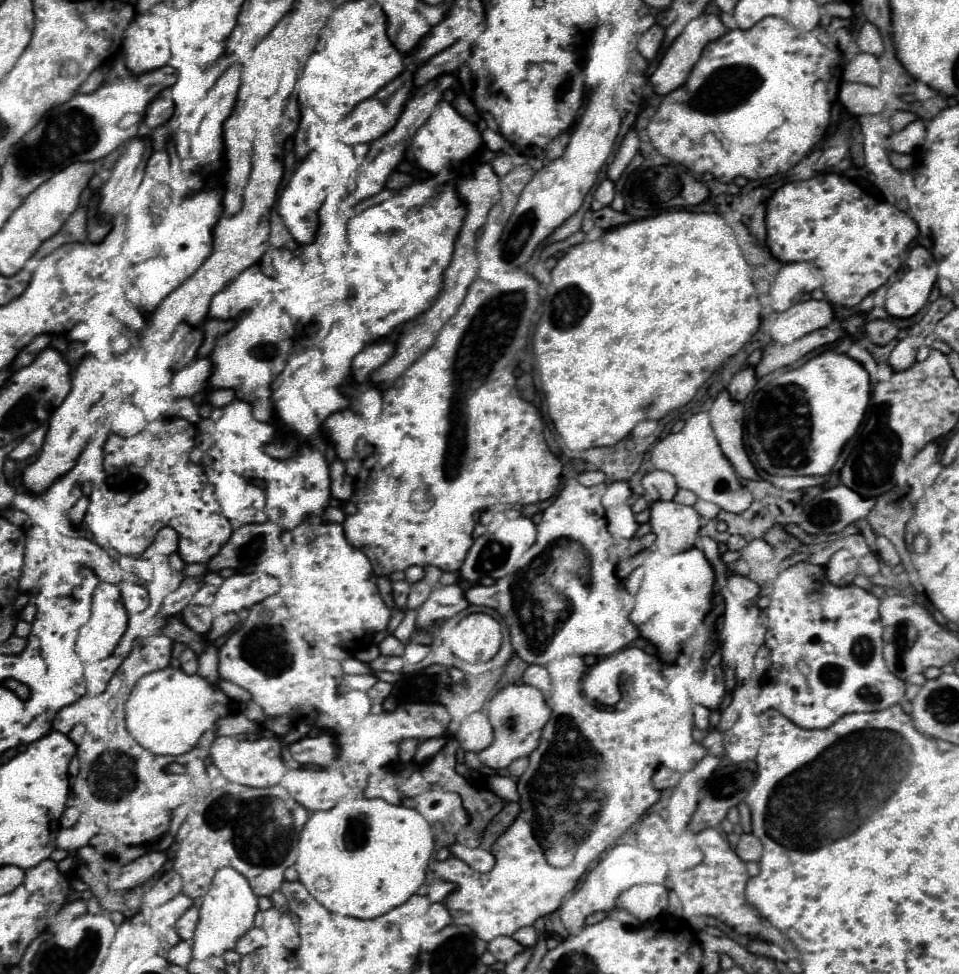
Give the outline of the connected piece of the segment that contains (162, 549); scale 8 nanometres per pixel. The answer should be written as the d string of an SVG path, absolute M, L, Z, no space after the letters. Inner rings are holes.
M168 526L162 528L156 534L156 538L154 538L154 546L156 546L156 550L160 554L166 554L166 556L170 556L172 552L176 552L176 548L178 548L178 534L176 534L176 530L172 530Z

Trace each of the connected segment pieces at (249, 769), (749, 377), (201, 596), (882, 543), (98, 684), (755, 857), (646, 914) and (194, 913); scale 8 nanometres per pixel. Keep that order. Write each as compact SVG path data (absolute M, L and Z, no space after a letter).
M216 736L216 740L210 746L210 760L218 768L218 772L236 784L252 786L252 788L266 788L280 782L280 778L286 772L286 766L280 758L282 742L278 738L258 738L254 742L250 740L236 740L226 736Z
M744 366L730 380L728 392L732 394L734 400L744 400L748 396L748 392L754 388L756 382L758 382L758 378L756 378L756 372L754 372L754 366Z
M204 584L204 586L200 586L198 592L194 594L192 602L194 602L194 604L202 604L202 606L210 606L210 604L214 602L214 592L216 592L216 590L218 590L216 586Z
M878 536L876 542L878 542L878 554L880 554L880 558L888 566L898 566L900 564L900 558L898 558L898 552L896 552L894 544L888 538L884 538L884 536Z
M126 634L120 644L116 646L116 650L106 658L100 660L98 664L92 664L84 670L84 680L86 680L86 694L88 696L98 696L106 690L106 684L110 682L110 678L114 676L116 668L122 664L122 660L130 654L132 648L132 634Z
M742 834L736 846L736 854L744 862L758 862L762 856L762 842L754 834Z
M640 884L628 888L618 898L618 908L636 916L642 922L656 920L666 914L668 908L668 890L662 884Z
M190 908L190 910L186 910L186 914L176 922L176 932L178 932L178 936L182 938L182 940L192 940L192 936L194 936L194 928L196 928L196 924L198 924L198 908Z

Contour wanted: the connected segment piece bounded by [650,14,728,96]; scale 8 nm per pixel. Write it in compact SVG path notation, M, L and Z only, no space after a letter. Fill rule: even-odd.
M702 14L702 16L694 18L694 20L690 20L690 22L686 24L686 28L682 30L682 34L672 42L672 46L670 46L668 52L664 54L664 58L662 58L662 62L658 64L656 72L650 76L650 82L652 82L652 86L654 86L654 92L660 94L660 96L666 96L666 94L670 94L672 90L680 88L680 86L686 82L688 74L692 72L694 64L698 62L698 56L702 54L702 48L704 48L710 40L716 40L718 36L722 36L722 34L726 34L726 32L728 32L728 28L722 24L722 20L720 20L718 14Z

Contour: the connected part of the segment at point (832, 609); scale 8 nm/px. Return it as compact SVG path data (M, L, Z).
M806 560L782 570L772 584L770 604L766 608L766 648L770 652L770 670L762 694L756 700L756 712L774 708L800 728L814 730L832 726L844 714L876 712L900 704L906 686L884 664L878 606L880 600L868 590L854 584L834 586L820 572L812 570L812 564Z

